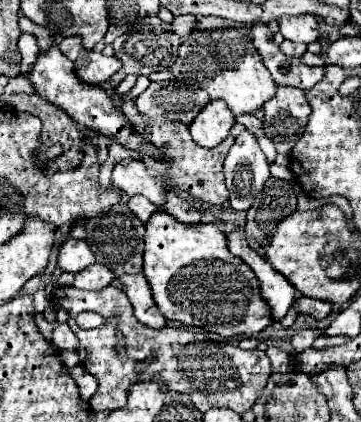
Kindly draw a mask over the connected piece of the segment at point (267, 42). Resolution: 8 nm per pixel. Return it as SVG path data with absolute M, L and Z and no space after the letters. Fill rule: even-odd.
M252 23L250 25L252 41L258 53L264 59L264 65L272 73L272 79L278 85L290 85L298 89L312 89L320 79L324 79L324 67L308 67L302 65L300 59L286 57L280 47L272 41L272 33L264 23Z

